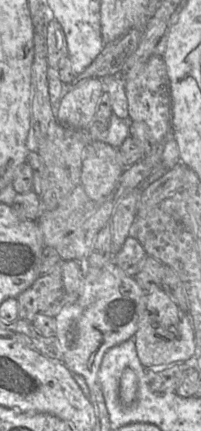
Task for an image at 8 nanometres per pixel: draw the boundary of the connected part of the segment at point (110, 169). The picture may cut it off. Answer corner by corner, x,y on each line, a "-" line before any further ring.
90,141
84,151
80,184
90,199
100,202
110,195
124,170
118,149
102,141

